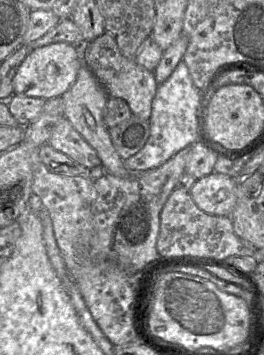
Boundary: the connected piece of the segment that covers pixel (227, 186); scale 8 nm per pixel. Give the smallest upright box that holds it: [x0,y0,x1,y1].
[189,172,238,216]

